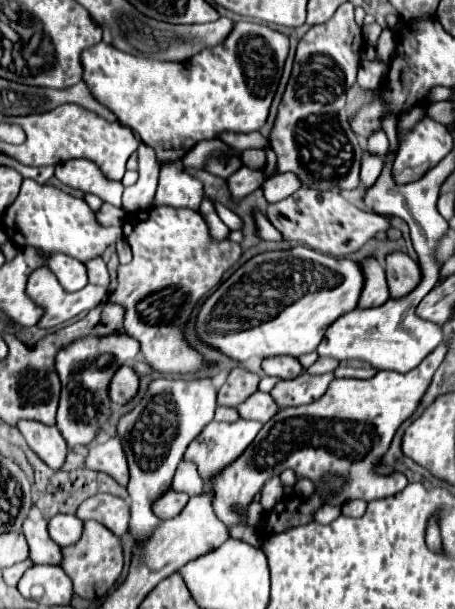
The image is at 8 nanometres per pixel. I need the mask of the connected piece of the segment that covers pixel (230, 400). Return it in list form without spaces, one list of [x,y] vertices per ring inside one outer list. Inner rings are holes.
[[[233,368],[217,394],[217,404],[219,406],[237,406],[239,402],[245,402],[257,390],[259,380],[261,380],[259,374],[247,372],[243,368]]]

